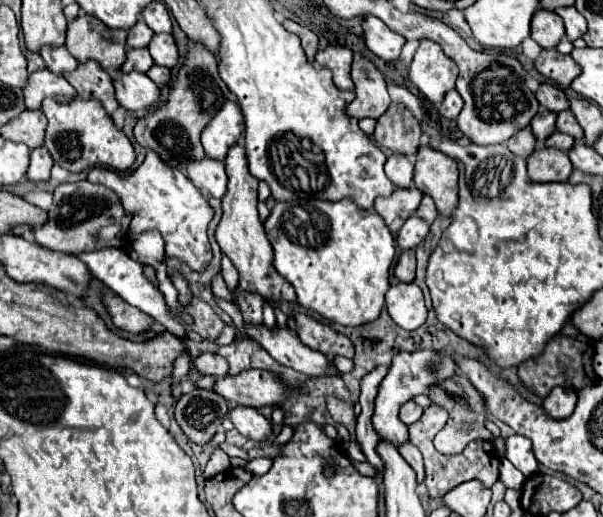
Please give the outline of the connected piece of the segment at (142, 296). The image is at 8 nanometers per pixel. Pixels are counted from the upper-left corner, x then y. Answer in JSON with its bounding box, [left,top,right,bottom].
[78,247,186,339]

